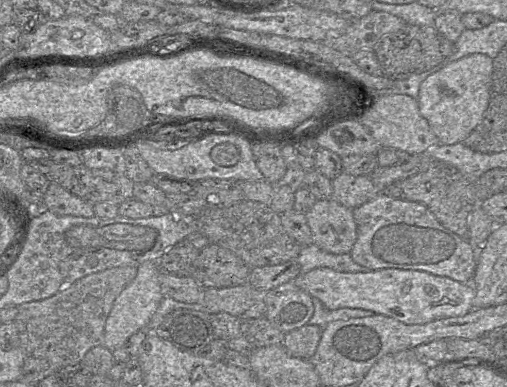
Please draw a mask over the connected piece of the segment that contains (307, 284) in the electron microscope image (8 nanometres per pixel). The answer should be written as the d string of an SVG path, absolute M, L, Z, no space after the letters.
M314 268L301 273L293 282L327 309L358 308L405 324L425 324L436 319L463 316L473 309L475 297L472 284L462 284L424 271L394 268L366 273L342 273L331 268Z

